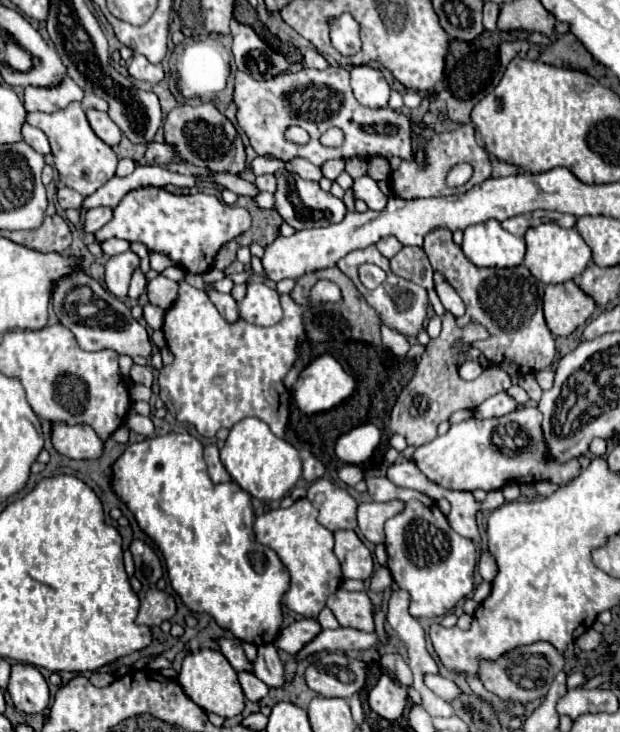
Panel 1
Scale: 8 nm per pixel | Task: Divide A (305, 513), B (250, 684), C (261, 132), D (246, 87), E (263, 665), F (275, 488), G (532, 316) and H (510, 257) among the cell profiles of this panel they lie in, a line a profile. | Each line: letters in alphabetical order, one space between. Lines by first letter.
A
B
C D
E
F
G
H

